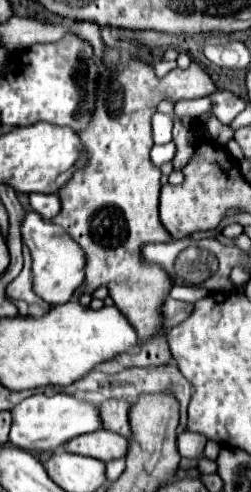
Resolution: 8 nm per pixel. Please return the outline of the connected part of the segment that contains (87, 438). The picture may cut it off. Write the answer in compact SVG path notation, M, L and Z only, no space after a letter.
M99 429L99 431L93 431L93 433L67 441L63 445L63 449L69 453L95 457L95 459L107 463L109 459L121 459L127 455L129 439L125 439L113 431L107 431L107 429Z

